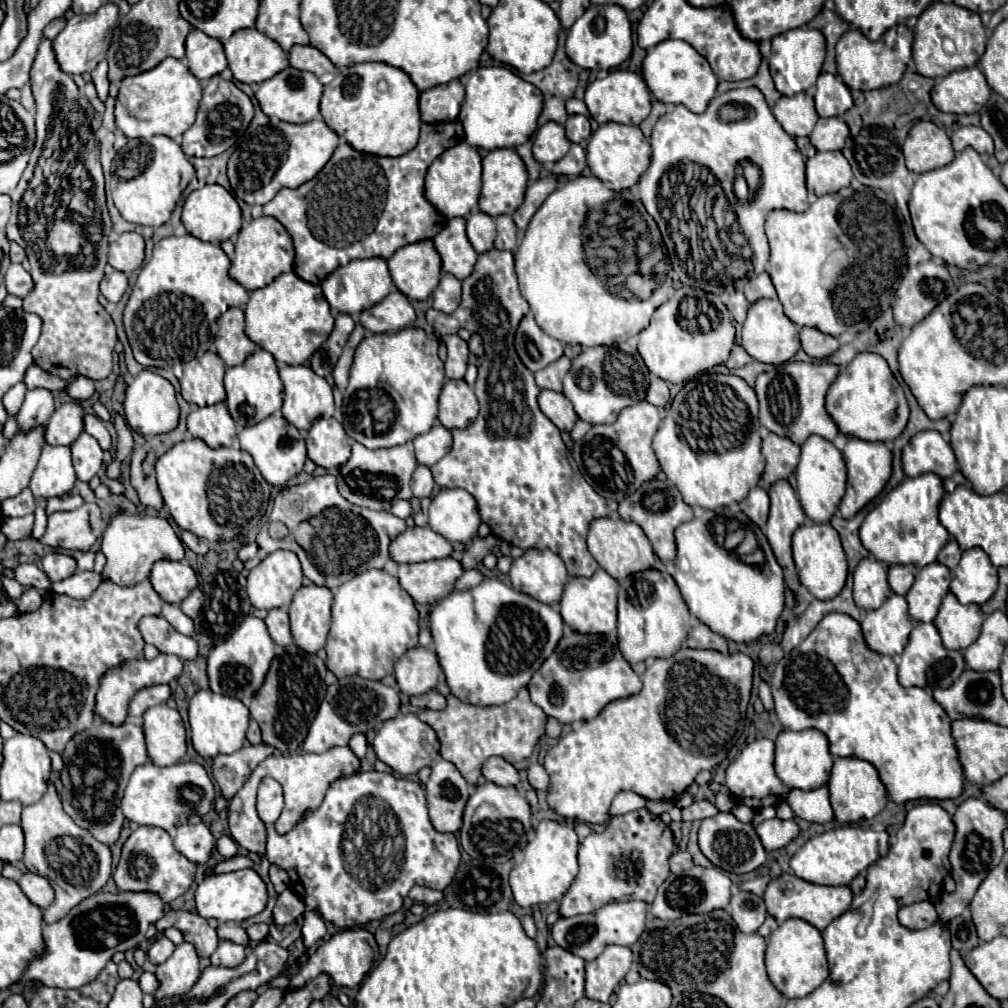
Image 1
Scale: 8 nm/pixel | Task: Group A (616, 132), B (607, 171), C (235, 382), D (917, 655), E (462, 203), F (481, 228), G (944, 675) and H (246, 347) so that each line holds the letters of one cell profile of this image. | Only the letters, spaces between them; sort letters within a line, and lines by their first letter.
A B
C
D G
E
F
H

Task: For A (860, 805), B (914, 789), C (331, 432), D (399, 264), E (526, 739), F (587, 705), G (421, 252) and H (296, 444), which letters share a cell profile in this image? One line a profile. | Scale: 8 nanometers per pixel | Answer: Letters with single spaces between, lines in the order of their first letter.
A
B
C
D G
E
F
H

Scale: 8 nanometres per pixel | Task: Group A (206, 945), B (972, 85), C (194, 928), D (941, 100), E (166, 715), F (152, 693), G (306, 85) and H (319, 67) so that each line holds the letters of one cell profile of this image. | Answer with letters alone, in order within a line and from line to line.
A C
B D
E
F
G
H

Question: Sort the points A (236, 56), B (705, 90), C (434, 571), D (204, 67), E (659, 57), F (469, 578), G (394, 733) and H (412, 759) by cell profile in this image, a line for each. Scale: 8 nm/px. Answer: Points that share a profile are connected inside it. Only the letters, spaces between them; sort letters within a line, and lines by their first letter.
A
B E
C
D
F
G H

